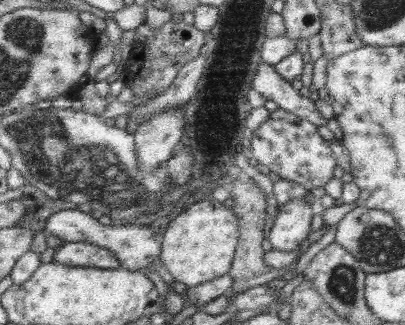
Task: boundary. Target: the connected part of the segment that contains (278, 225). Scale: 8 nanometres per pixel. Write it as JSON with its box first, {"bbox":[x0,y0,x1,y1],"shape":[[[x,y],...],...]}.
{"bbox":[268,197,311,253],"shape":[[[305,197],[289,200],[278,206],[268,234],[271,249],[293,253],[299,249],[299,244],[308,237],[311,210],[303,199]]]}

